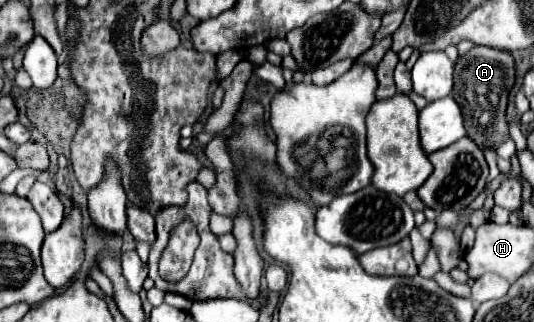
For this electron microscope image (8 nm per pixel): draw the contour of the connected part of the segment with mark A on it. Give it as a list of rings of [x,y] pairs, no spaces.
[[[475,47],[467,55],[457,59],[453,97],[463,111],[467,137],[471,137],[479,147],[493,147],[509,135],[505,109],[507,109],[507,95],[513,83],[515,83],[515,65],[513,57],[507,51],[491,47]]]

